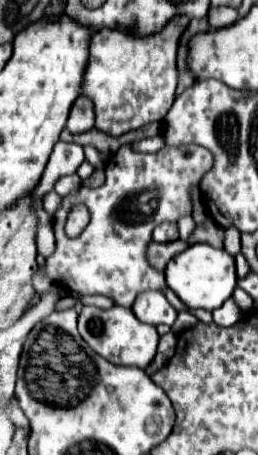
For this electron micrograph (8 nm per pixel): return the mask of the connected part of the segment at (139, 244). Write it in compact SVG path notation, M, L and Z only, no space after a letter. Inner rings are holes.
M123 145L111 163L105 167L105 183L101 187L79 187L77 191L71 191L67 197L63 197L61 207L55 213L55 239L57 249L55 253L45 261L45 273L55 279L55 283L65 285L67 289L79 293L79 295L105 295L115 301L115 305L131 307L135 297L149 289L161 289L166 287L163 271L153 269L145 261L147 245L152 241L152 231L161 225L163 221L177 221L185 215L191 215L191 187L199 185L201 177L213 167L213 155L209 149L199 145L185 145L185 147L163 147L157 153L137 153L131 149L131 145ZM73 205L85 205L89 209L91 221L83 229L83 233L75 239L69 239L63 231L67 213Z

